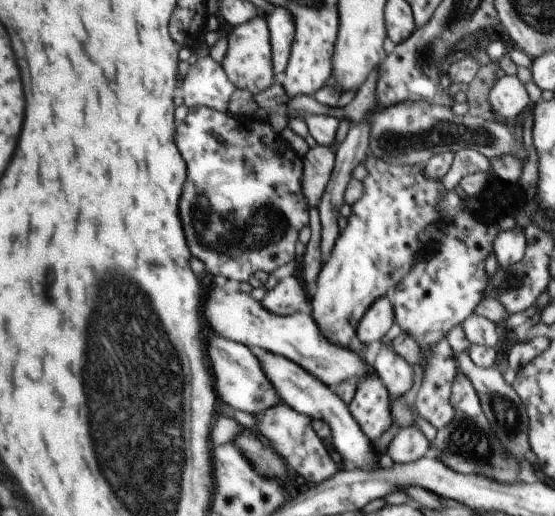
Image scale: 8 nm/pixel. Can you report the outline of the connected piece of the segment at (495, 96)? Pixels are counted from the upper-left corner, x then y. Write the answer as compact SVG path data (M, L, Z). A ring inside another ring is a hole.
M516 74L497 79L488 92L487 100L492 113L504 120L516 118L530 103L524 84Z

